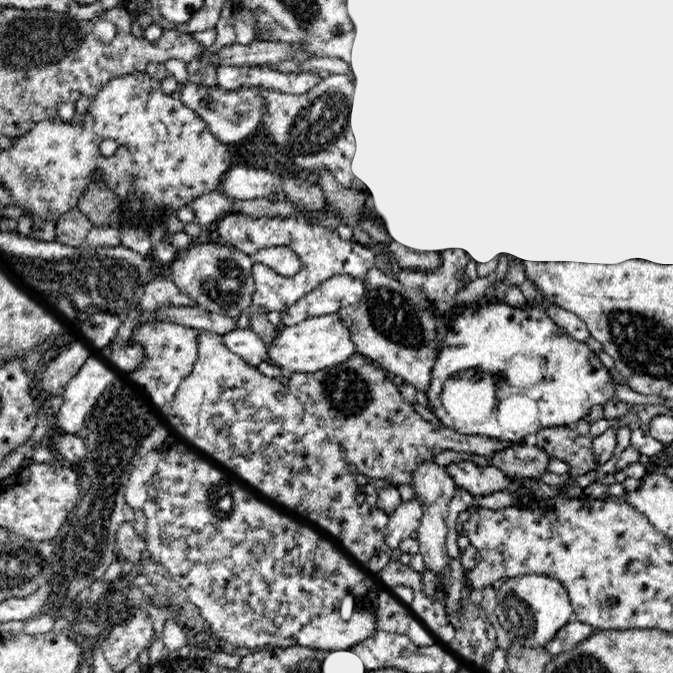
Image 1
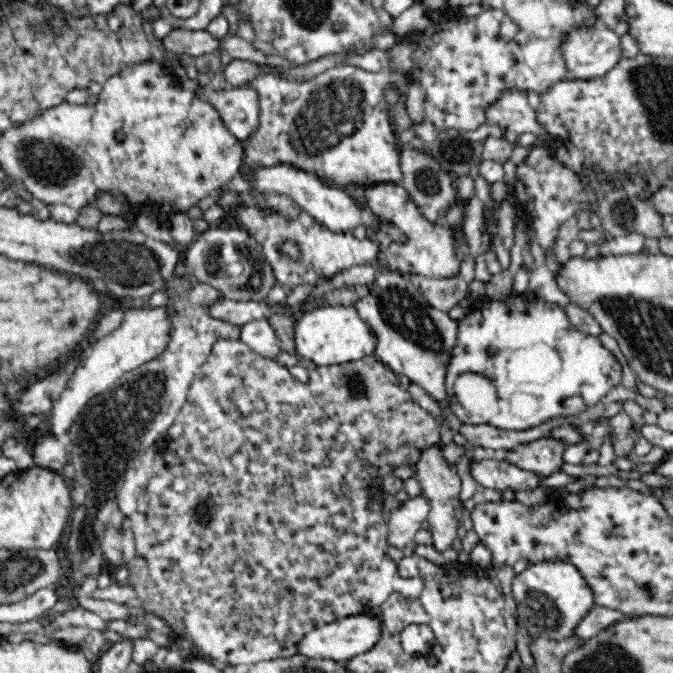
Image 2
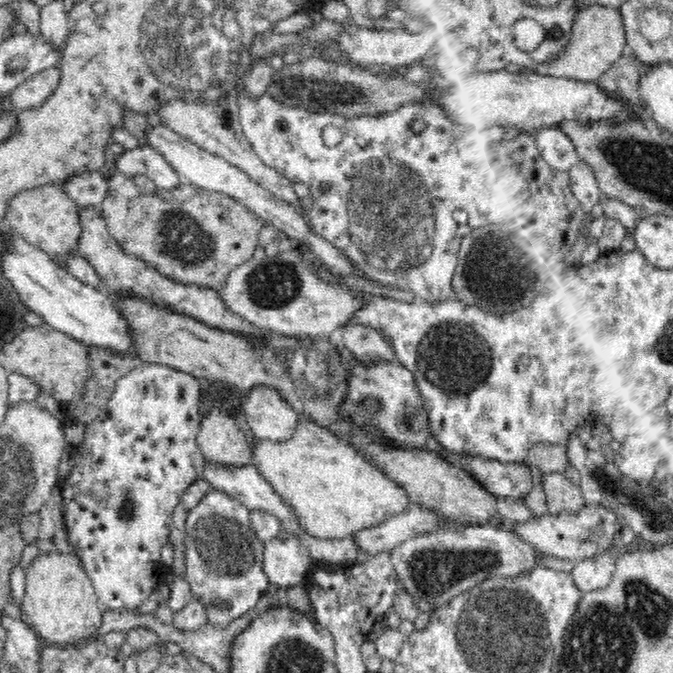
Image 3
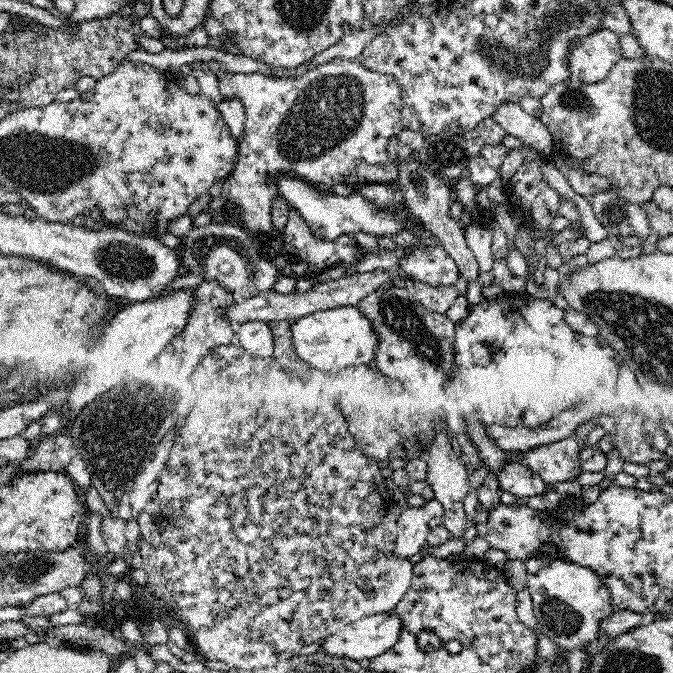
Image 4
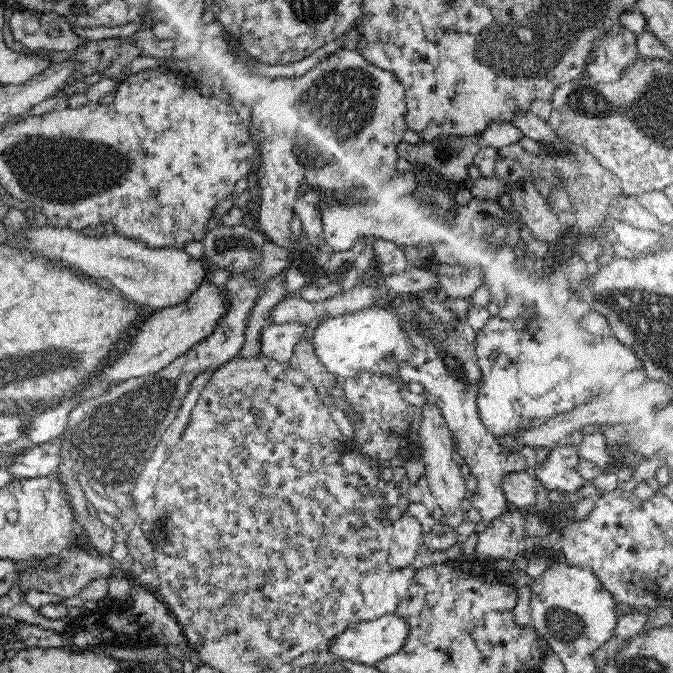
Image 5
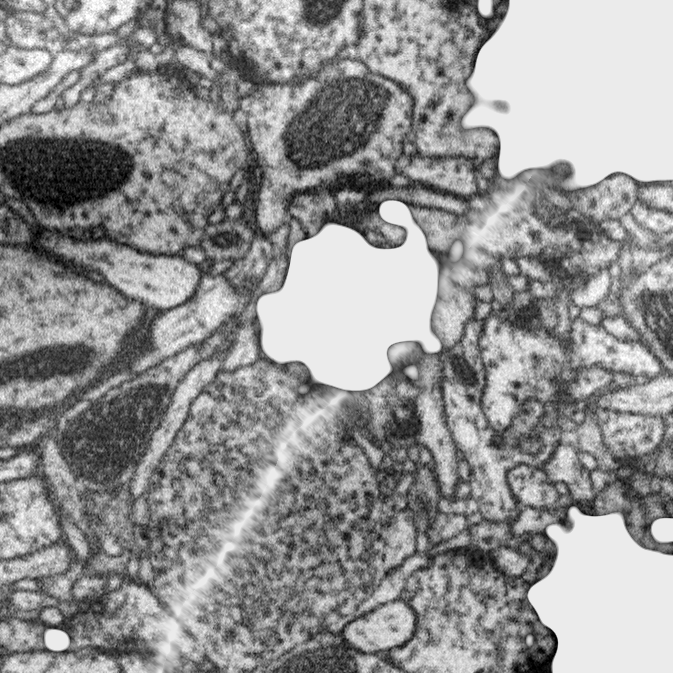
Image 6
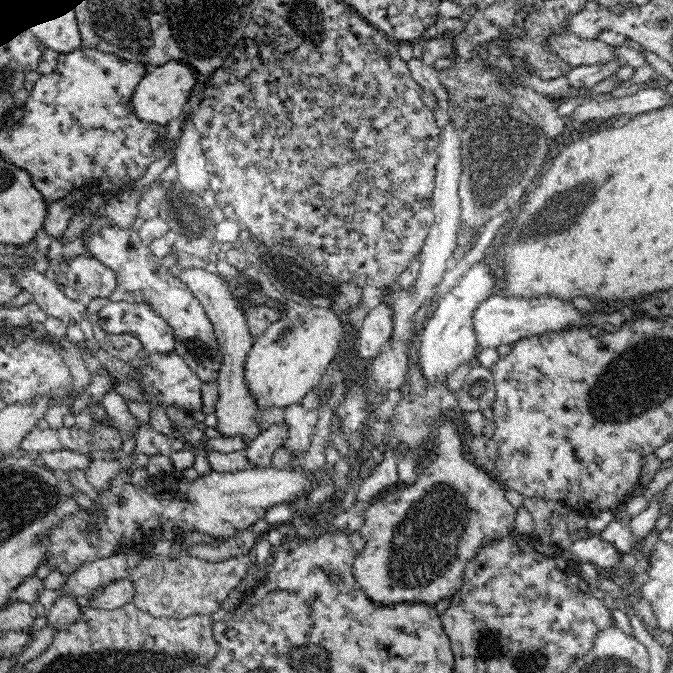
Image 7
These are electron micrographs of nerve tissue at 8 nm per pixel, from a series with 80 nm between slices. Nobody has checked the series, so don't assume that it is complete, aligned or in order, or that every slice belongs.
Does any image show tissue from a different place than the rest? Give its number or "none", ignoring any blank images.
3

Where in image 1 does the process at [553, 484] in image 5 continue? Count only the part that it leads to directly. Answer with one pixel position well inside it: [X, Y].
[526, 461]

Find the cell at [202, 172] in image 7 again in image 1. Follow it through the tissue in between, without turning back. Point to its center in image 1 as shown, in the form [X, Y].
[406, 519]

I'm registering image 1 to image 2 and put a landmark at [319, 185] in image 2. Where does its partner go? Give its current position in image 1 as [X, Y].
[313, 192]

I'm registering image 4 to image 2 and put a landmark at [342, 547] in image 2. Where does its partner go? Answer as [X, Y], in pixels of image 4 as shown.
[352, 548]

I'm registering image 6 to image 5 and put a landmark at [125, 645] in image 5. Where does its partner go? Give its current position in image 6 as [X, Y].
[117, 645]

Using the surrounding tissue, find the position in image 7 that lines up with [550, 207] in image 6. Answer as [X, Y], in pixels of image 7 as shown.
[200, 539]

